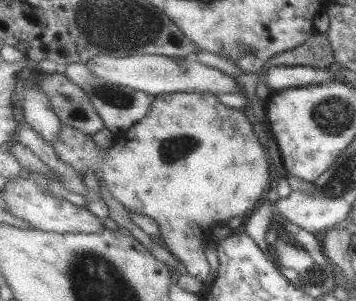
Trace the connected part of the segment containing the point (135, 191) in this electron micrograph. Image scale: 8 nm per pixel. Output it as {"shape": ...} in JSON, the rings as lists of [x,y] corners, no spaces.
{"shape":[[[174,92],[155,95],[150,102],[148,113],[125,131],[126,133],[122,133],[122,137],[118,137],[118,141],[114,141],[114,149],[101,151],[94,144],[92,135],[85,135],[72,127],[64,126],[64,124],[60,123],[60,134],[58,134],[58,138],[54,142],[50,142],[50,145],[52,145],[52,149],[56,153],[56,157],[60,161],[64,161],[66,165],[70,165],[78,175],[84,175],[85,171],[90,170],[96,178],[102,178],[112,198],[124,206],[124,208],[134,213],[151,217],[158,224],[159,237],[157,239],[159,244],[183,265],[187,275],[198,279],[200,282],[204,282],[208,277],[209,271],[209,265],[204,256],[204,246],[208,243],[208,237],[196,237],[191,235],[191,233],[198,231],[198,233],[206,235],[206,231],[211,231],[213,226],[226,224],[230,217],[240,217],[244,213],[254,210],[254,205],[257,205],[265,197],[265,192],[268,189],[268,177],[270,175],[268,173],[268,161],[266,161],[267,149],[258,142],[258,138],[254,135],[246,116],[239,109],[224,106],[218,102],[214,93],[210,92]]]}

